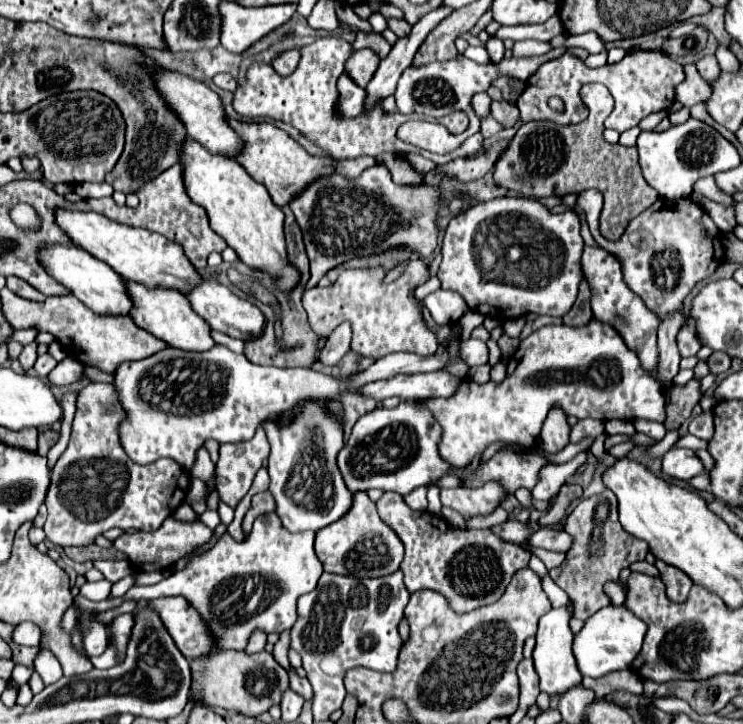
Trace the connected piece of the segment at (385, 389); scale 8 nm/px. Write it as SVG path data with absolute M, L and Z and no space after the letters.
M437 370L429 374L405 374L405 376L393 376L387 380L377 380L365 384L359 392L361 396L373 398L377 402L383 402L385 398L399 396L401 400L421 400L421 398L435 398L435 396L451 396L459 384L457 376L451 376L449 372Z

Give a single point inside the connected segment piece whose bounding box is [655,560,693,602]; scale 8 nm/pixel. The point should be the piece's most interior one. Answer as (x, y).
(677, 585)

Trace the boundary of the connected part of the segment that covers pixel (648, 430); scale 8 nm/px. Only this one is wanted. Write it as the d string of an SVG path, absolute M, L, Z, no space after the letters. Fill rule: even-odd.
M637 420L635 422L635 430L647 434L653 440L661 440L665 436L665 432L667 432L665 424L661 424L661 422L647 422L647 420Z

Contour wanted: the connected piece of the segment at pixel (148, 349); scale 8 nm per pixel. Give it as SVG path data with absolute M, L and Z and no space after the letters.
M3 288L1 302L3 314L13 328L37 328L39 332L49 332L63 344L61 348L71 358L79 360L85 366L95 366L103 372L113 372L121 362L147 358L167 346L163 340L133 324L129 316L97 316L75 296L53 296L45 302L29 302L13 294L9 288Z

